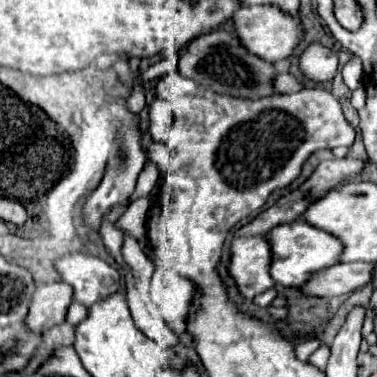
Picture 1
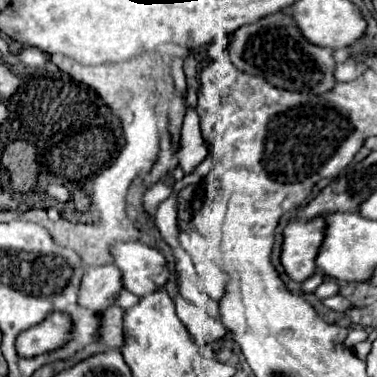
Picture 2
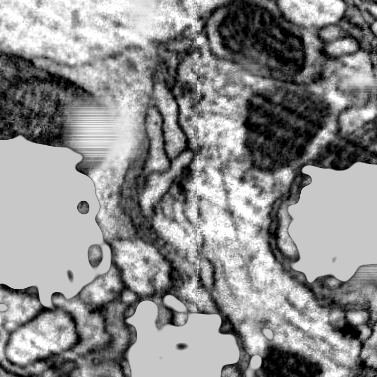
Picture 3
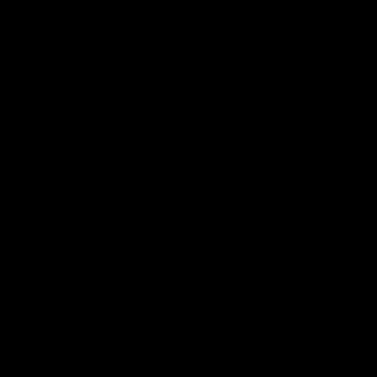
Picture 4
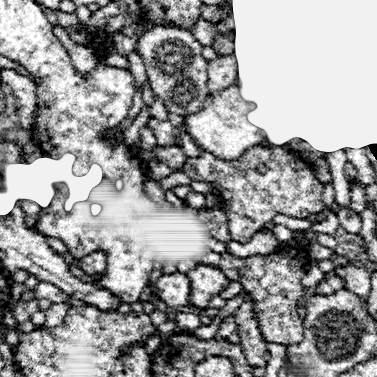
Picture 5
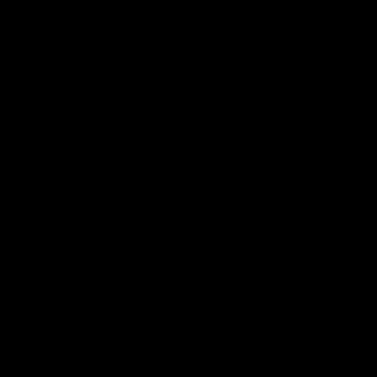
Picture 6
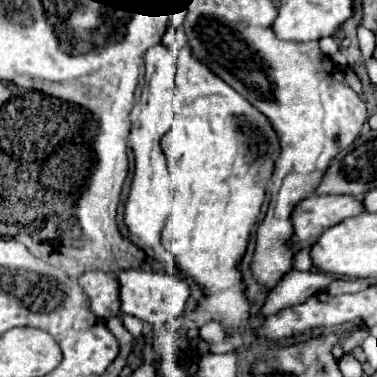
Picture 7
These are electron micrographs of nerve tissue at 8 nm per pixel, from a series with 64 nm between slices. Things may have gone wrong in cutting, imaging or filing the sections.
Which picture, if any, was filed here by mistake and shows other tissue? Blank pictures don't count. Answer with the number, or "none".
5

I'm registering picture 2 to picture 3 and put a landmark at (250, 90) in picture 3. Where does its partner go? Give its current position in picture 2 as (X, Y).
(271, 103)

